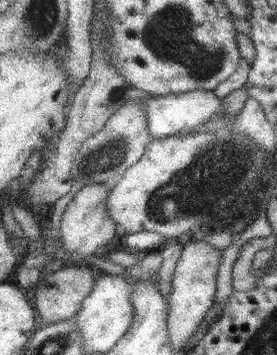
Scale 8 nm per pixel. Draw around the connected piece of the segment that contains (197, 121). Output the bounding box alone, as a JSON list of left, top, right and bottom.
[148,89,222,139]

